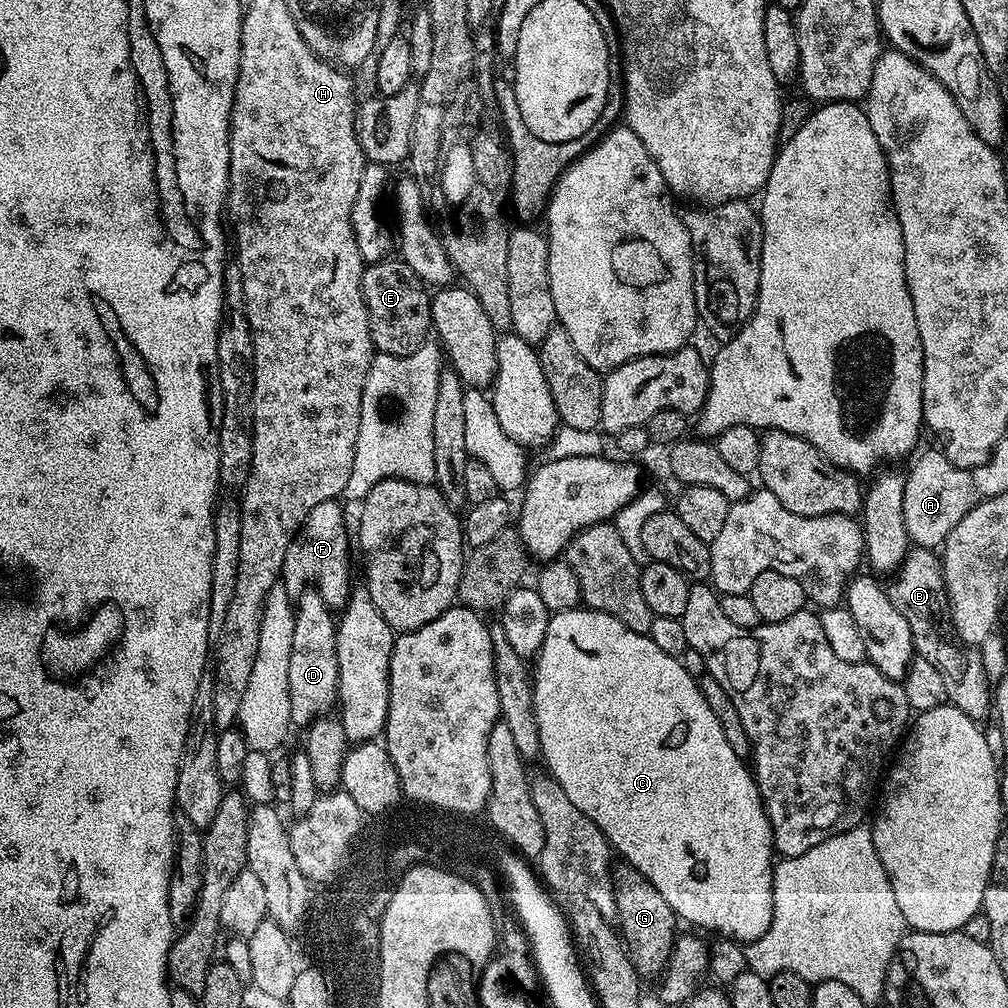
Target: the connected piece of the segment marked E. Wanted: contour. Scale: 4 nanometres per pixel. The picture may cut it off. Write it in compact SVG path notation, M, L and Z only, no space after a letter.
M399 258L379 260L364 265L362 274L362 298L366 302L366 314L370 322L370 338L377 353L404 356L414 354L429 339L432 327L432 296L423 280L414 274L410 266Z

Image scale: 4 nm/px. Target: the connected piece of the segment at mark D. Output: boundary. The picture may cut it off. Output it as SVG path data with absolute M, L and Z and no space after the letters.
M314 590L301 592L294 608L294 646L290 646L290 714L293 725L307 726L321 716L329 715L340 699L336 620L333 609Z

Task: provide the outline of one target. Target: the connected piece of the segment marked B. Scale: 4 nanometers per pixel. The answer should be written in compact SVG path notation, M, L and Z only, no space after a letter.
M909 547L906 558L900 563L891 580L892 585L887 585L886 591L890 602L894 602L894 610L898 610L898 614L902 614L906 622L910 622L915 655L930 662L930 666L936 667L938 674L942 674L942 682L948 695L947 703L962 710L962 714L966 714L971 720L984 722L993 711L994 692L984 669L983 655L975 647L965 646L950 638L946 628L944 633L944 628L940 625L943 620L945 623L948 610L941 557L931 548Z

